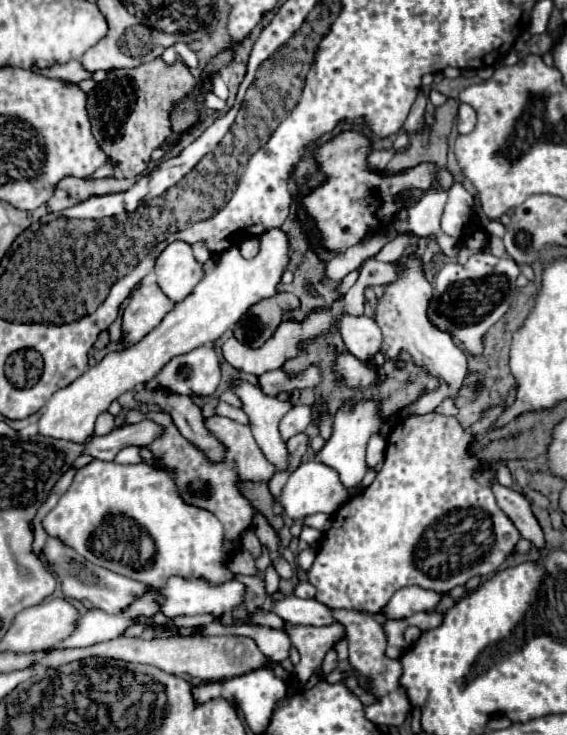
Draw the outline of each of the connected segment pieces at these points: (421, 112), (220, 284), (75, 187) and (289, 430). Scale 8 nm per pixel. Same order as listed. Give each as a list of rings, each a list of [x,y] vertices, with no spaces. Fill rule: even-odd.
[[[419,93],[417,101],[411,107],[411,113],[403,125],[405,131],[419,131],[425,127],[425,105],[427,105],[427,97],[423,93]]]
[[[279,227],[269,229],[267,233],[261,235],[261,249],[253,259],[243,259],[237,247],[231,247],[231,249],[223,251],[221,257],[219,257],[217,267],[211,269],[183,301],[175,303],[175,309],[171,309],[171,313],[167,313],[167,317],[161,321],[161,325],[157,325],[139,343],[135,343],[131,347],[125,347],[121,351],[109,353],[101,363],[97,363],[95,367],[89,367],[87,373],[81,375],[77,381],[73,381],[71,385],[55,391],[53,397],[49,399],[49,403],[45,405],[43,415],[37,421],[39,433],[45,435],[45,437],[51,437],[51,439],[65,439],[65,441],[75,441],[75,443],[89,441],[93,437],[93,427],[95,427],[97,415],[107,411],[111,401],[115,401],[125,391],[131,391],[131,389],[151,381],[151,377],[155,377],[159,373],[159,369],[163,369],[163,365],[167,365],[173,357],[185,355],[185,353],[189,353],[191,349],[195,349],[199,345],[209,345],[215,339],[219,339],[225,331],[233,329],[235,323],[241,319],[241,315],[251,305],[259,303],[261,299],[273,297],[277,293],[277,287],[281,283],[283,273],[287,271],[287,265],[289,265],[289,233],[279,229]]]
[[[65,177],[59,181],[59,189],[65,189],[69,195],[85,201],[95,195],[109,195],[109,193],[121,193],[127,191],[133,185],[131,179],[115,179],[115,177],[105,177],[105,179],[77,179],[77,177]]]
[[[295,405],[291,407],[285,417],[279,423],[279,435],[281,439],[287,443],[295,433],[305,431],[307,425],[311,421],[311,408],[307,405]]]

